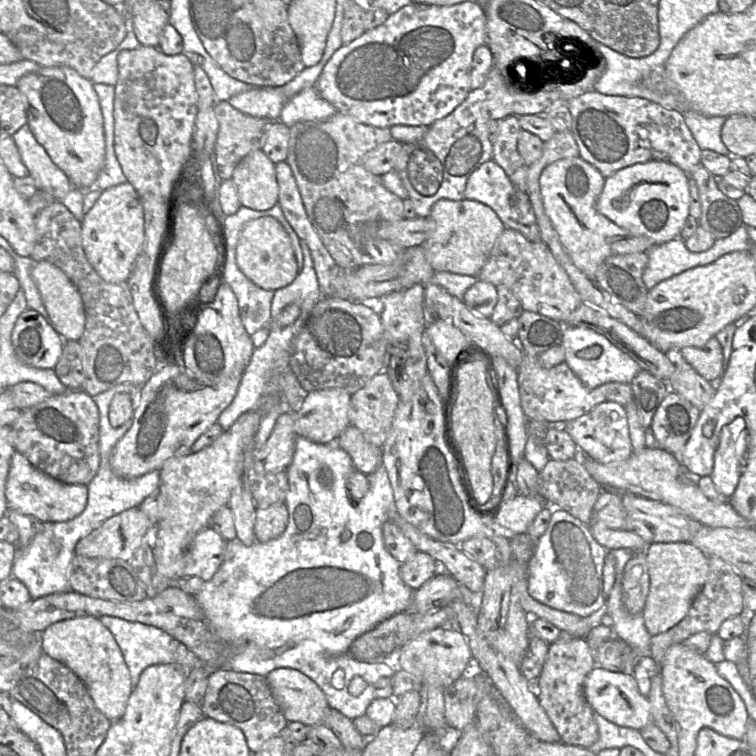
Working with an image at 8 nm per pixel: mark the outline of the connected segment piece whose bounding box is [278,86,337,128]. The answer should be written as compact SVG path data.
M315 86L292 97L282 109L278 121L291 128L299 122L323 121L337 113L335 107L323 99Z

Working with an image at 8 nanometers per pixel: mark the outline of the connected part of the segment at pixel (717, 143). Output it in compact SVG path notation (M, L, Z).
M687 110L684 112L685 123L689 130L691 131L694 139L698 143L701 150L712 150L722 155L727 155L729 157L739 157L732 156L732 153L727 149L725 144L721 139L721 130L725 123L727 117L724 116L704 116L700 113L694 112L692 110Z

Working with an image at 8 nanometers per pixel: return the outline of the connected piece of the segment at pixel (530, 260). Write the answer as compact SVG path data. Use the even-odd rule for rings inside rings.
M506 228L503 231L477 277L494 286L506 286L525 311L536 312L560 322L566 322L583 303L568 274L548 246L542 241L531 242L513 229Z

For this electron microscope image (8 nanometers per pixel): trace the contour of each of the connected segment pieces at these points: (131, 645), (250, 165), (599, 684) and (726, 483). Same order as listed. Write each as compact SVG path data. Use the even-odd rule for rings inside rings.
M103 615L99 619L120 647L130 672L132 689L137 685L142 671L151 665L176 664L185 672L201 666L201 661L183 643L155 626L109 615Z
M254 150L235 167L232 180L242 206L268 210L278 203L275 164L261 150Z
M596 665L586 676L583 691L593 710L616 725L640 731L653 723L648 697L639 692L633 673L613 672Z
M738 416L722 429L714 456L714 467L710 474L717 490L727 497L734 493L738 485L747 448L746 421Z

